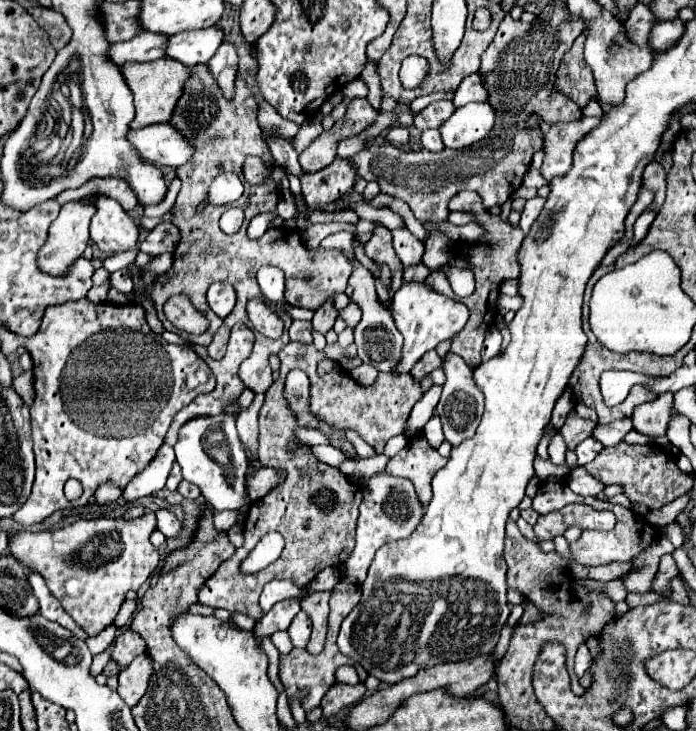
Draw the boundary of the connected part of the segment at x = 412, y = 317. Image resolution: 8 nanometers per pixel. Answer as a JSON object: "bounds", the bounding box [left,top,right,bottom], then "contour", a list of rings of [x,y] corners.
{"bounds":[392,280,468,372],"contour":[[[404,280],[402,288],[398,288],[398,292],[394,292],[392,308],[394,308],[392,316],[394,316],[396,328],[404,336],[402,362],[396,368],[396,372],[410,372],[422,354],[436,348],[438,342],[456,336],[468,320],[468,308],[466,306],[450,300],[448,296],[442,296],[426,280],[422,280],[422,282],[406,282]]]}

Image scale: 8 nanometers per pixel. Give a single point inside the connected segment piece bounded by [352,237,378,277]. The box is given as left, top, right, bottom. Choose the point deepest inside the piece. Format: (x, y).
(359, 250)

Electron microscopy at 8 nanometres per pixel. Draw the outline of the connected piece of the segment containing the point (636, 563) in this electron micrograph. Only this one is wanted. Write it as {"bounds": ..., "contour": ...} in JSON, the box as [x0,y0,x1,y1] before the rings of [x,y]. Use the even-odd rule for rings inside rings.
{"bounds":[620,538,674,594],"contour":[[[660,538],[654,544],[650,544],[650,548],[642,550],[638,556],[634,556],[634,560],[630,560],[630,566],[632,566],[630,572],[620,578],[624,582],[624,588],[634,594],[650,592],[654,576],[658,572],[660,556],[666,552],[672,552],[672,550],[674,550],[672,542],[666,538]]]}

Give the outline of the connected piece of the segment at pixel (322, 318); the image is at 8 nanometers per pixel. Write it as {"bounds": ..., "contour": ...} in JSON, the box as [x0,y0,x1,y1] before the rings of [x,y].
{"bounds":[312,298,338,334],"contour":[[[330,298],[330,300],[326,300],[326,304],[322,304],[322,306],[314,312],[314,318],[312,318],[314,330],[320,332],[320,334],[326,334],[328,330],[332,330],[336,318],[338,318],[338,310],[334,310],[332,298]]]}

